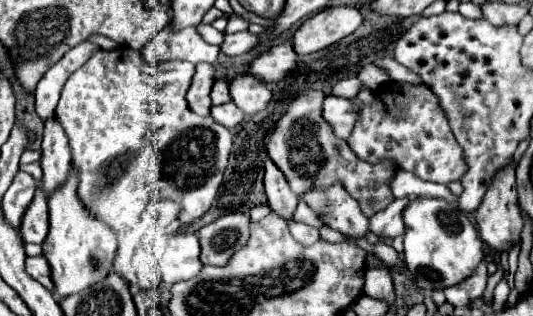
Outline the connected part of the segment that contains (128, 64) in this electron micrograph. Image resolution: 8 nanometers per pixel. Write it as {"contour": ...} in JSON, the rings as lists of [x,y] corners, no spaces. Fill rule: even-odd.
{"contour":[[[118,46],[114,50],[94,50],[94,54],[90,56],[90,60],[80,66],[74,74],[70,74],[70,78],[66,80],[64,88],[62,88],[62,96],[60,102],[56,106],[56,116],[62,122],[68,138],[70,138],[70,148],[72,148],[72,162],[74,166],[78,166],[78,176],[80,176],[80,192],[82,192],[82,200],[86,202],[86,206],[90,206],[92,212],[96,212],[104,222],[108,222],[114,230],[126,230],[130,226],[134,226],[134,222],[140,218],[142,210],[146,208],[146,204],[152,200],[152,196],[158,196],[166,190],[170,190],[170,182],[182,182],[182,192],[190,192],[190,222],[194,222],[196,218],[200,218],[212,204],[212,200],[218,194],[218,188],[222,184],[224,178],[224,170],[228,166],[228,156],[230,156],[230,148],[232,148],[232,132],[224,126],[220,126],[214,118],[202,118],[196,116],[188,104],[186,104],[186,90],[190,88],[192,77],[195,73],[195,65],[184,60],[170,60],[170,62],[162,62],[162,64],[150,64],[142,58],[140,50],[134,48],[126,48],[126,46]],[[108,192],[120,192],[118,196],[106,198]]]}

